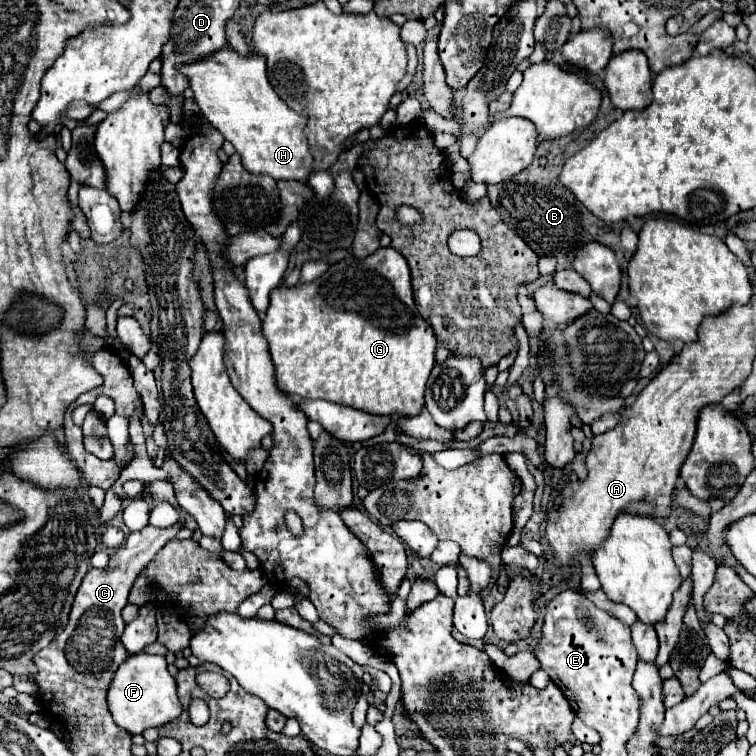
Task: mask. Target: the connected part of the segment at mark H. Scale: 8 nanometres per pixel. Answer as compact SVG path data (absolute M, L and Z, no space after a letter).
M224 48L204 62L192 62L180 70L194 92L202 116L236 148L242 164L252 174L268 174L276 180L304 182L310 176L312 154L304 136L306 118L290 110L266 76L266 58L258 54L240 56L232 48Z

